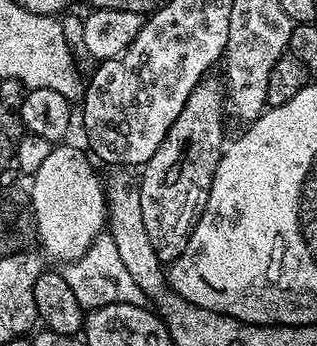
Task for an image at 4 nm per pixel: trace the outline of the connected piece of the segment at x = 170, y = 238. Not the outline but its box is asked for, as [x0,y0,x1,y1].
[137,82,222,264]

